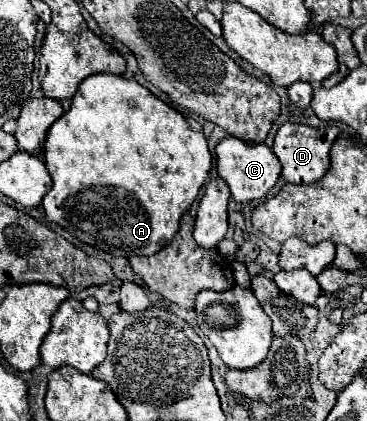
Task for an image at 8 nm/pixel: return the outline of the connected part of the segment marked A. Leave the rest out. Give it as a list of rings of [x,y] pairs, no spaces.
[[[97,73],[87,77],[77,93],[71,99],[71,107],[69,111],[65,111],[47,131],[47,141],[45,141],[45,163],[47,169],[53,177],[53,187],[51,191],[43,197],[43,207],[45,207],[45,215],[51,223],[57,223],[61,227],[65,227],[69,233],[73,233],[79,241],[89,243],[91,247],[111,253],[111,255],[121,255],[121,257],[129,257],[129,255],[153,255],[157,251],[161,251],[179,231],[179,219],[181,215],[191,207],[191,203],[195,201],[195,197],[199,195],[199,189],[203,187],[205,179],[209,177],[211,171],[211,151],[207,145],[207,139],[201,131],[191,129],[191,125],[187,123],[187,119],[173,107],[169,107],[165,101],[157,99],[149,89],[145,89],[143,85],[139,85],[133,79],[125,79],[123,75],[111,75],[111,73]]]

